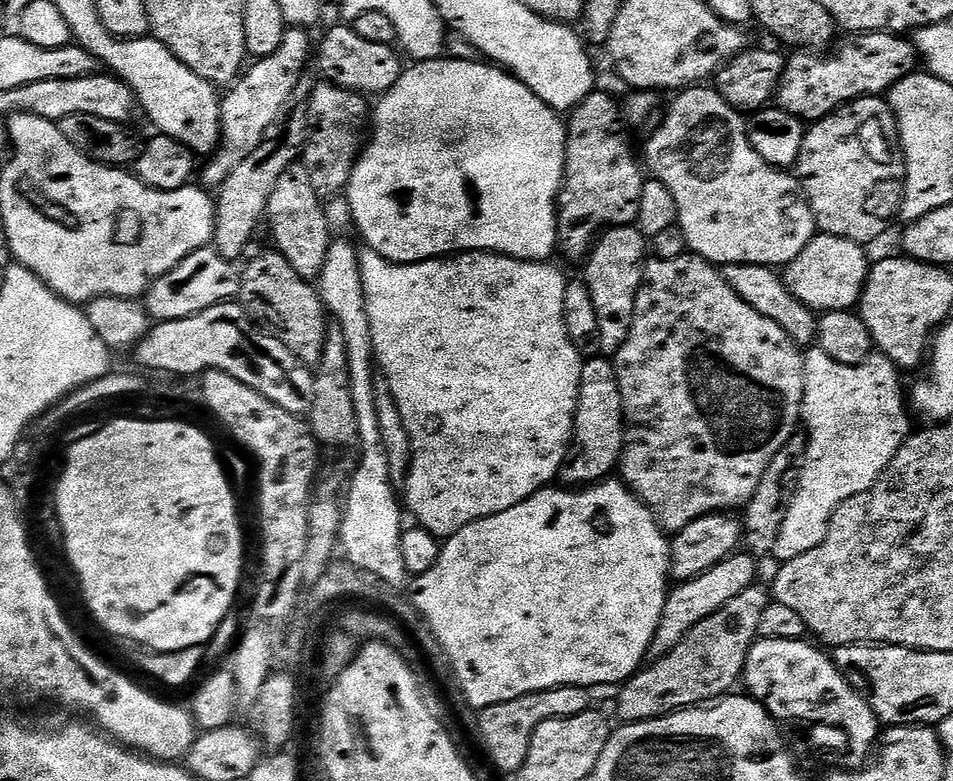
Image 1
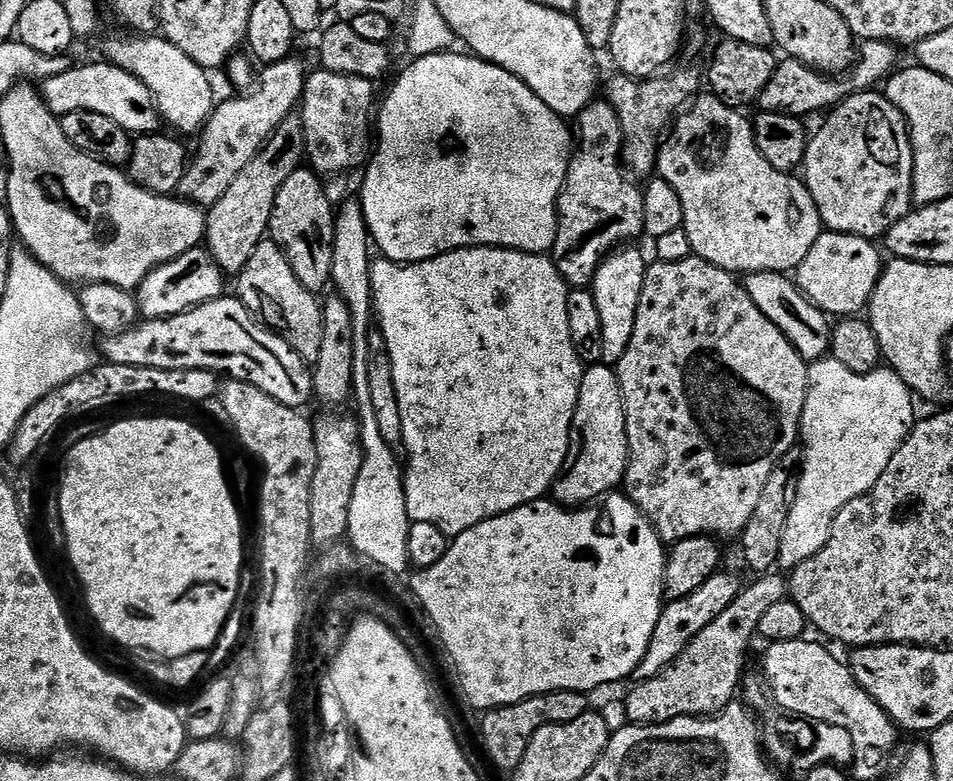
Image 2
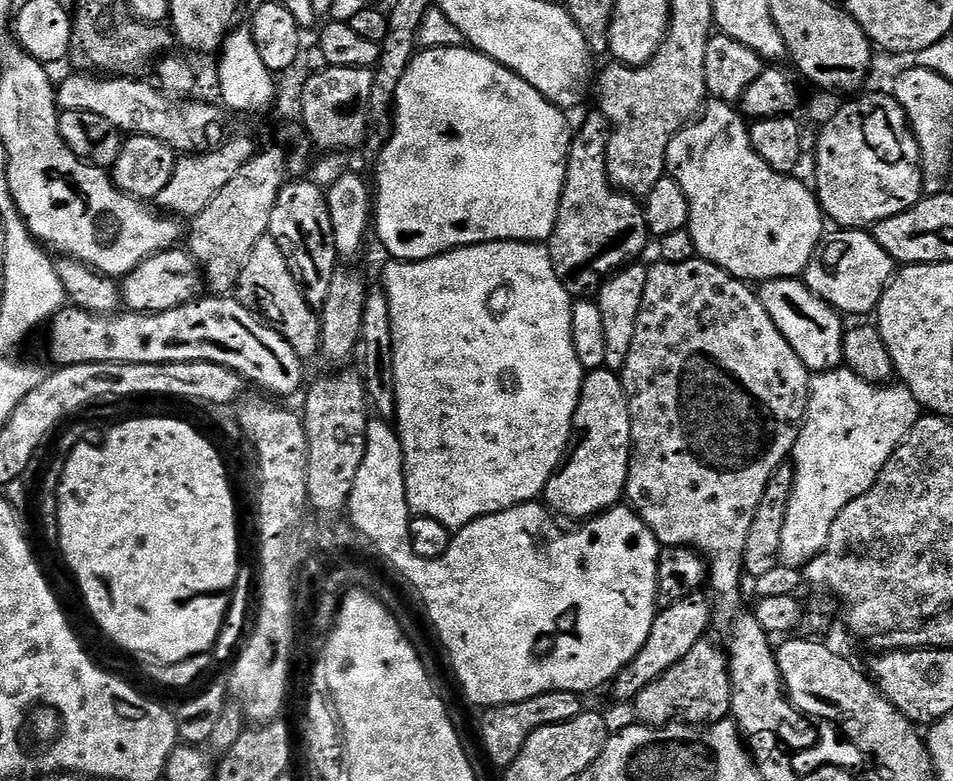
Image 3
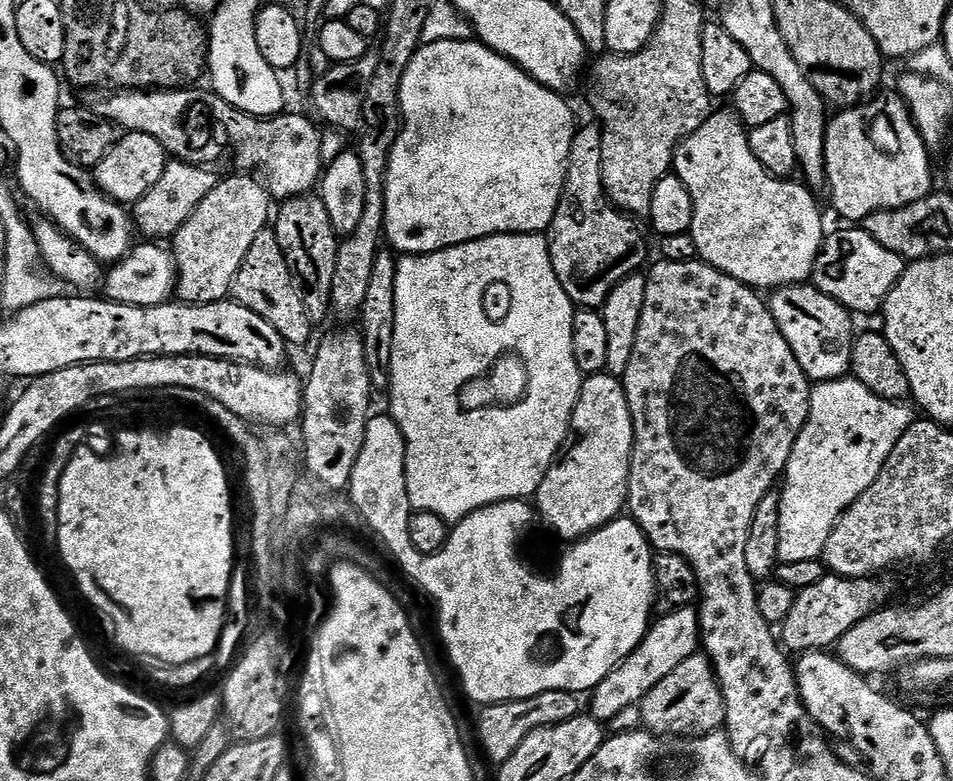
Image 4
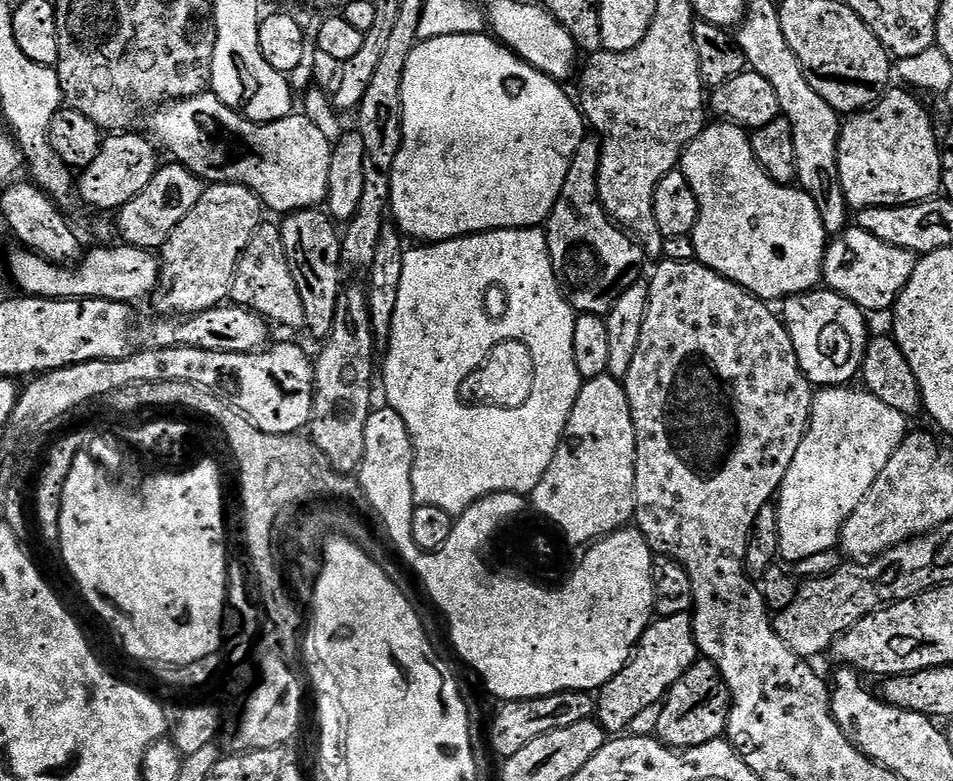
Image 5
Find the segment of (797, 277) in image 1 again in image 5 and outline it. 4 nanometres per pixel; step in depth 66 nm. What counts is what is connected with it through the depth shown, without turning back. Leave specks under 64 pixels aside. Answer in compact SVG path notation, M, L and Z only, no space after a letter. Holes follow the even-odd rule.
M852 226L829 243L824 253L822 280L831 291L857 304L865 314L872 314L872 311L887 313L906 282L910 282L917 259L917 253L878 242L874 234L866 234L860 227Z

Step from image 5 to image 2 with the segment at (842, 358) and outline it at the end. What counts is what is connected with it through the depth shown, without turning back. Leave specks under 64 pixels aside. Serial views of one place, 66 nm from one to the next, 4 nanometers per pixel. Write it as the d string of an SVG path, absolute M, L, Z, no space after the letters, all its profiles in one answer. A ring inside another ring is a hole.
M749 272L742 280L746 294L750 294L750 302L786 334L786 338L798 350L802 359L809 362L823 360L829 355L832 346L833 321L828 313L814 306L802 295L795 283L783 272Z

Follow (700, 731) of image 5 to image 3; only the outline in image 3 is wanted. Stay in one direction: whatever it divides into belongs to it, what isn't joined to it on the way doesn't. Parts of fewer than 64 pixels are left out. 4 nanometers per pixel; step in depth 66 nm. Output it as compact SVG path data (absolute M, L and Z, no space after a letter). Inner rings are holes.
M711 639L699 640L672 668L667 668L659 678L650 682L636 696L635 719L649 728L663 728L665 724L690 724L707 726L725 719L732 711L732 687L728 673L728 657L725 649L711 644Z

